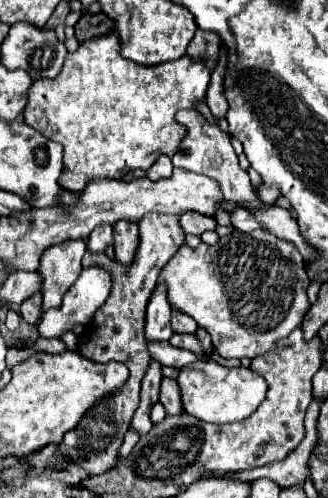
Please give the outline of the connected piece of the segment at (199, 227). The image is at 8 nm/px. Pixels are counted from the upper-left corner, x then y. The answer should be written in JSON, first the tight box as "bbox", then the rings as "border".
{"bbox":[180,211,216,235],"border":[[[188,211],[186,215],[180,215],[180,227],[190,235],[202,235],[204,231],[216,227],[216,219],[206,219],[204,215],[194,215],[194,211]]]}

